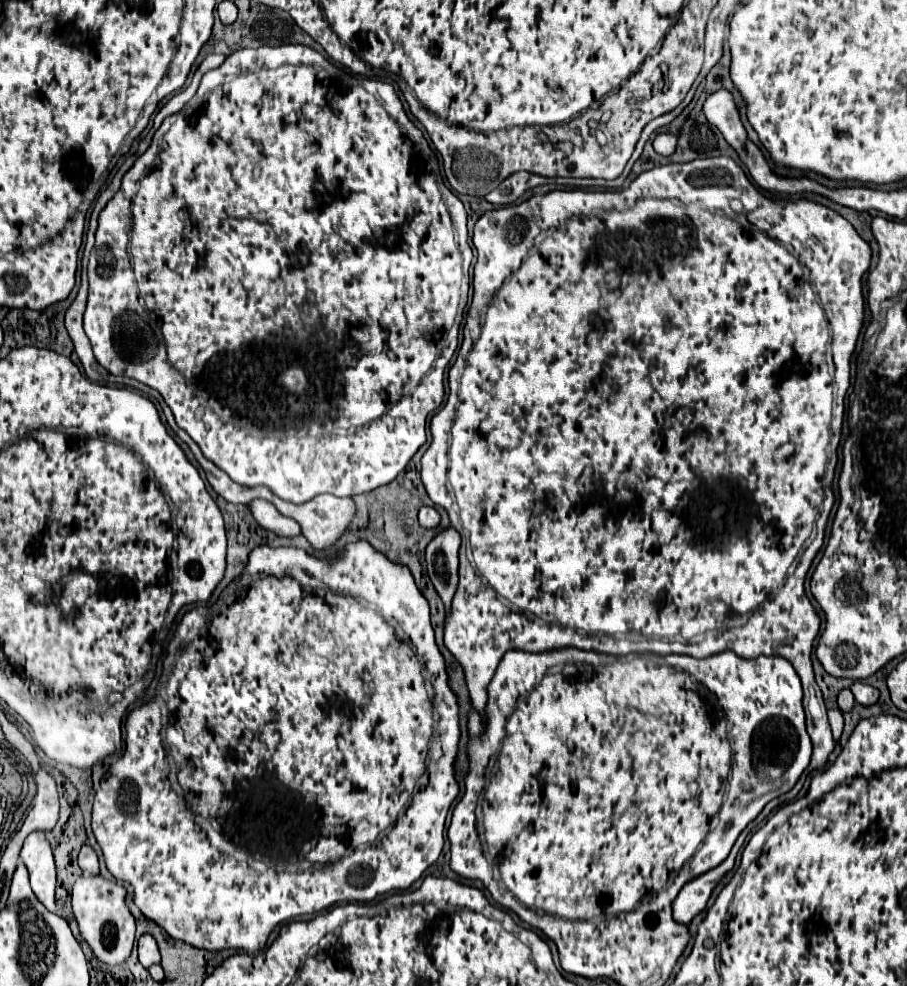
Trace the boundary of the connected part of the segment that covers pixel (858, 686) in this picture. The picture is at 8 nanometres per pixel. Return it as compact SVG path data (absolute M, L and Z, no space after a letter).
M859 681L851 687L851 693L855 695L855 701L857 701L859 705L865 705L865 707L877 703L877 699L879 699L879 691L877 691L875 687L865 685L865 683L859 683Z

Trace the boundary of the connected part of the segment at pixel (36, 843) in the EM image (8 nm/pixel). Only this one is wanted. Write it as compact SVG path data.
M29 835L21 849L21 861L29 869L31 889L37 899L49 911L55 911L55 861L47 839Z

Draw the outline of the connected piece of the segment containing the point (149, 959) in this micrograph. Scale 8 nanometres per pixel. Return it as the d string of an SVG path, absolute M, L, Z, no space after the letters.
M149 933L141 935L141 939L139 939L139 961L141 961L141 965L145 969L149 969L155 963L161 963L161 955L159 955L157 943Z

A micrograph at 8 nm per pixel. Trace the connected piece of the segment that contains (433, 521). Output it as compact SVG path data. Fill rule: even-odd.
M421 507L421 511L419 511L419 523L425 529L435 529L439 525L439 521L441 521L441 517L439 517L439 513L433 507Z

